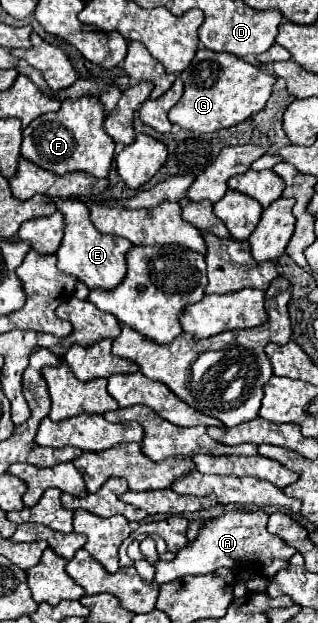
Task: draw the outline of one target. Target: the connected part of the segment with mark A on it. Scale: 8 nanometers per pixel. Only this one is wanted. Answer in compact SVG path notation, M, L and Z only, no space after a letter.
M258 509L258 511L228 511L222 517L208 521L208 525L200 531L196 541L182 551L176 553L176 557L169 563L158 561L154 563L154 581L166 583L180 579L186 575L205 575L216 571L218 567L228 567L236 573L240 571L258 571L266 577L274 577L276 571L286 567L290 557L296 553L294 547L286 545L282 539L276 535L268 533L266 529L268 523L268 513Z

